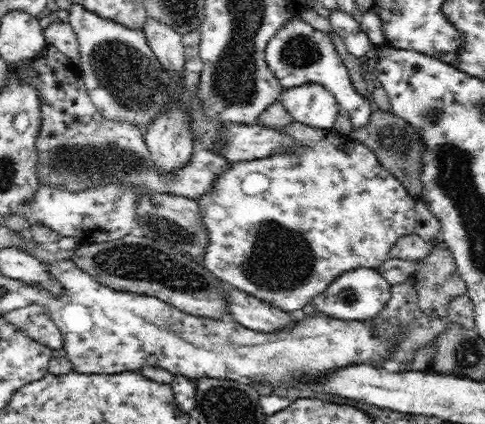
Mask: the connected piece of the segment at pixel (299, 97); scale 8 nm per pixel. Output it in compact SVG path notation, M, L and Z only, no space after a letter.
M312 82L283 89L280 102L294 121L323 129L332 129L340 108L331 92Z

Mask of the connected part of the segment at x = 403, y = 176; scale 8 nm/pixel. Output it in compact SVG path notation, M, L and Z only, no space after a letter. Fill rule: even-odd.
M375 107L370 116L370 122L362 128L353 128L349 134L354 141L370 147L386 170L390 171L407 188L408 194L419 199L424 190L420 181L420 172L422 172L422 156L424 156L426 145L416 127L391 110L384 111Z

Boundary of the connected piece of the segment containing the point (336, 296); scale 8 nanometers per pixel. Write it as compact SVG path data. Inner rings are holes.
M357 269L343 273L312 301L317 313L338 318L339 320L368 321L381 312L390 301L391 285L376 269Z

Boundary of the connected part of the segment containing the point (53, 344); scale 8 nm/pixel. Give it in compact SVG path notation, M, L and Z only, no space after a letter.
M30 304L4 315L6 321L26 332L33 340L54 350L64 349L64 336L40 304Z

